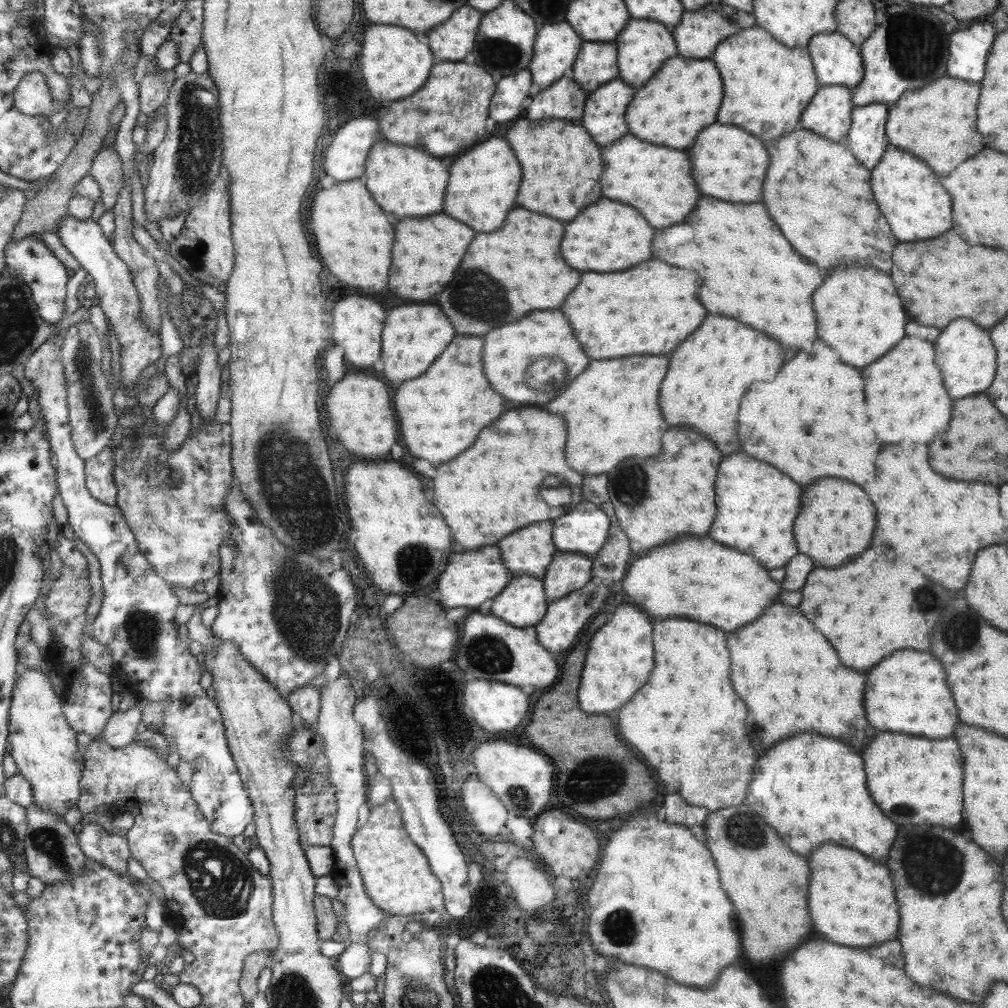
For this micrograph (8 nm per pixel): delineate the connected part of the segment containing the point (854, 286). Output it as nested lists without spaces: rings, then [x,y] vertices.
[[[840,265],[826,272],[828,278],[824,278],[824,286],[816,292],[816,318],[820,318],[820,338],[832,346],[848,366],[868,366],[876,362],[880,356],[884,356],[892,346],[898,344],[898,340],[904,338],[904,326],[910,322],[908,314],[902,308],[902,302],[896,294],[894,282],[886,272],[880,272],[876,268],[864,268],[860,265]]]

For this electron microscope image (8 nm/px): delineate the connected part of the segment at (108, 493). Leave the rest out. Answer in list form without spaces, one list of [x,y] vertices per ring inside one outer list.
[[[112,445],[87,461],[87,483],[92,494],[106,504],[118,505],[119,486],[115,475],[117,460]]]

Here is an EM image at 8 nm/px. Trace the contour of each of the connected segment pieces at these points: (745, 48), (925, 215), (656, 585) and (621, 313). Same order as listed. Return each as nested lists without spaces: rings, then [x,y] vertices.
[[[757,25],[734,34],[720,44],[720,50],[714,54],[716,66],[720,66],[720,74],[724,74],[724,86],[728,86],[728,94],[724,94],[724,106],[720,108],[720,122],[728,122],[734,126],[744,126],[744,130],[752,130],[756,138],[776,140],[782,134],[792,132],[802,125],[803,110],[810,105],[812,97],[818,92],[818,81],[814,74],[814,60],[806,48],[786,48],[778,44],[774,35]]]
[[[890,146],[879,164],[872,170],[872,190],[876,190],[876,202],[880,202],[880,210],[884,210],[884,218],[892,222],[892,234],[896,234],[900,242],[936,238],[952,228],[950,194],[924,162]]]
[[[686,538],[680,542],[670,542],[664,546],[656,546],[648,552],[644,552],[638,560],[634,560],[628,568],[628,574],[624,578],[624,590],[626,594],[640,604],[648,614],[654,616],[654,620],[666,620],[666,618],[692,618],[694,622],[704,622],[712,626],[720,626],[722,630],[736,630],[744,624],[756,620],[763,610],[776,600],[780,592],[780,584],[770,580],[768,572],[754,560],[754,556],[742,554],[734,548],[728,548],[724,544],[714,542],[712,538]]]
[[[656,260],[642,262],[626,272],[586,272],[584,278],[580,278],[580,286],[568,294],[568,302],[564,302],[560,310],[568,314],[568,322],[572,322],[572,330],[576,330],[576,338],[580,338],[580,346],[584,346],[590,360],[610,360],[634,354],[668,354],[692,334],[706,316],[704,306],[696,298],[696,290],[700,288],[698,282],[700,276],[696,272],[680,270]]]

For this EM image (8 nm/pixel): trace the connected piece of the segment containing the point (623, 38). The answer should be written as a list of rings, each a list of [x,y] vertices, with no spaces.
[[[632,19],[628,24],[628,30],[624,30],[624,34],[619,34],[614,42],[620,44],[620,78],[636,88],[642,88],[664,64],[664,60],[672,58],[679,54],[676,50],[676,43],[672,34],[668,32],[666,25],[658,24],[658,22],[650,19]]]

